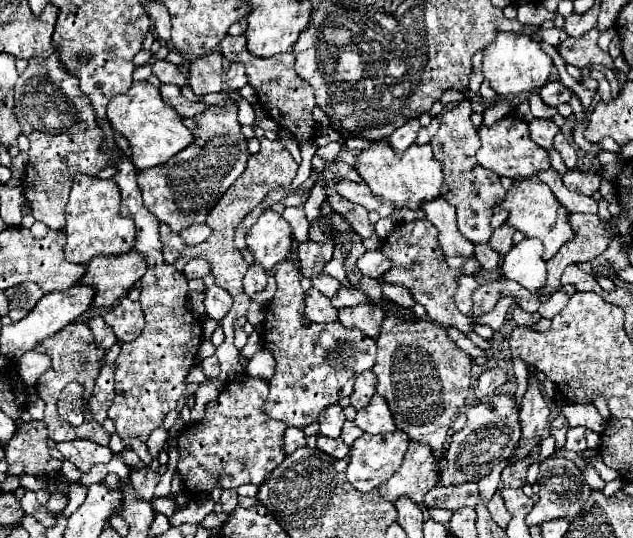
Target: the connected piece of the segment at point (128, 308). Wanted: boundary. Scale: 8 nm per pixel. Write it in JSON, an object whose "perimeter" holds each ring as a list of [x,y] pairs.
{"perimeter":[[[123,297],[115,309],[107,311],[103,315],[103,319],[113,329],[117,339],[123,343],[139,337],[143,331],[143,325],[145,325],[141,305],[137,301],[127,299],[127,297]]]}

